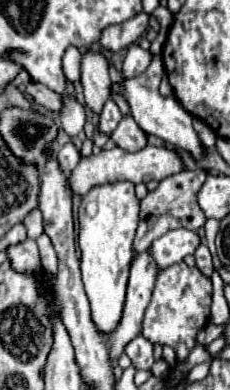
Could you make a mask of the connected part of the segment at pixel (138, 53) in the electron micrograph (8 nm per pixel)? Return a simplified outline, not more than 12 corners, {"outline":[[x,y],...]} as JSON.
{"outline":[[137,43],[127,49],[121,69],[125,79],[141,75],[151,63],[151,53]]}

